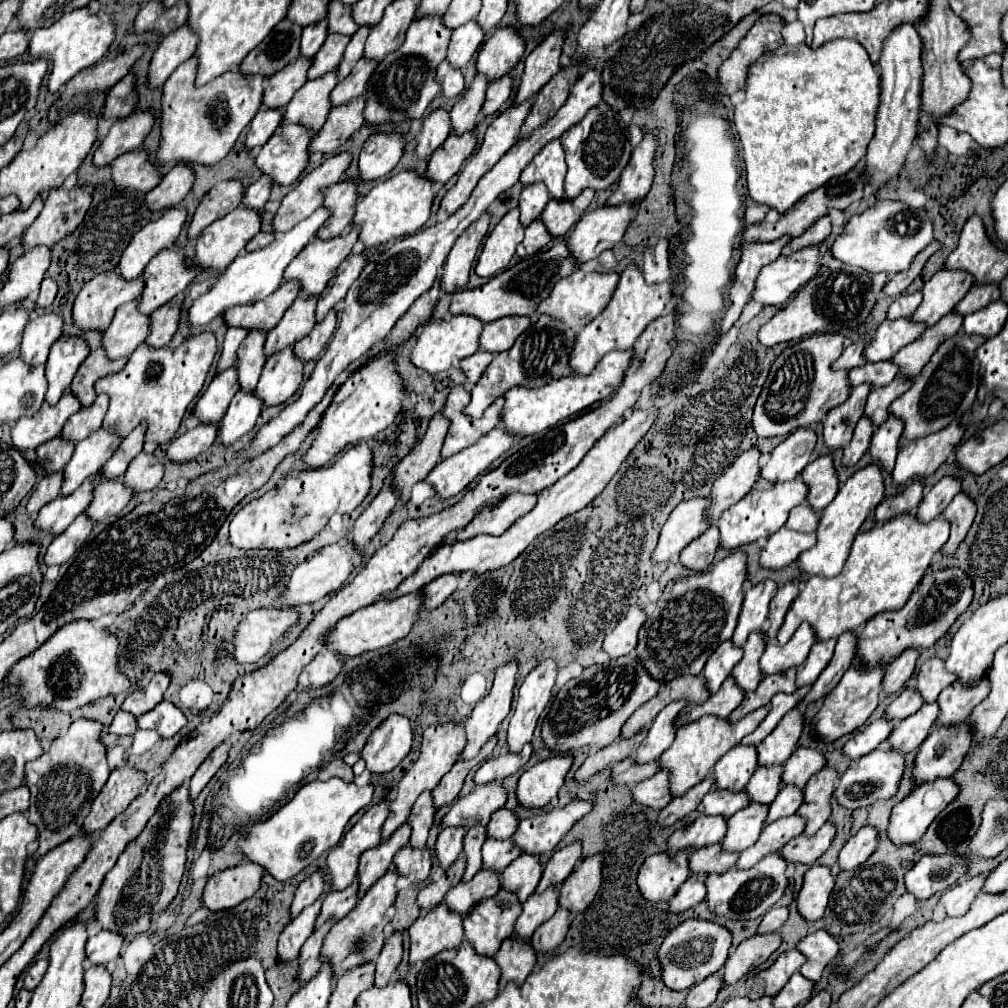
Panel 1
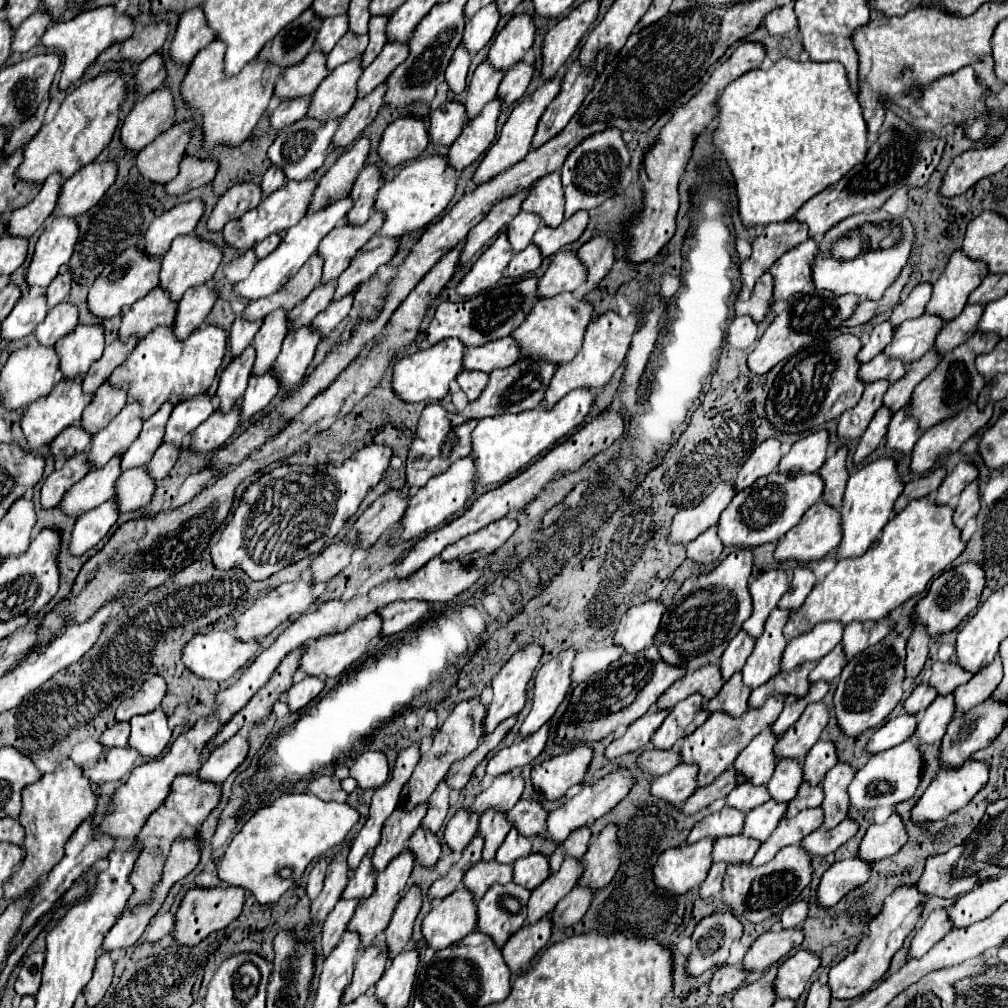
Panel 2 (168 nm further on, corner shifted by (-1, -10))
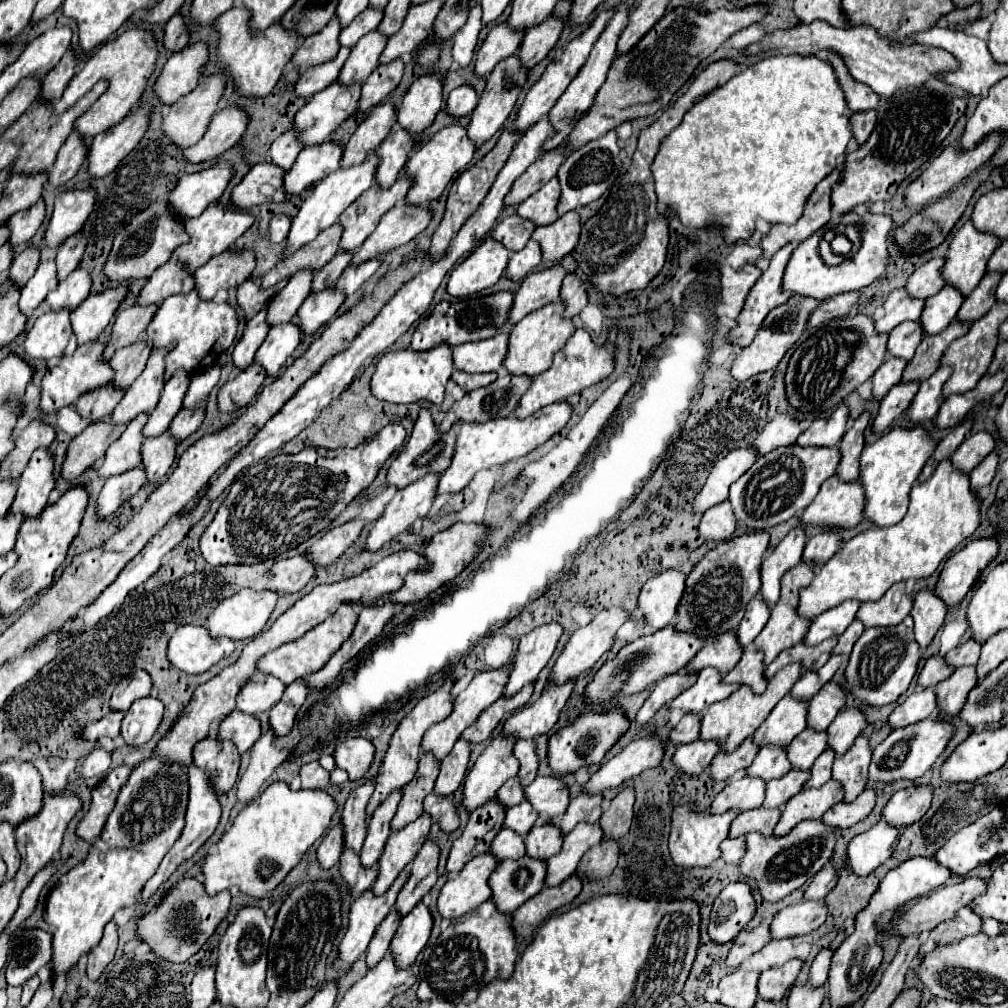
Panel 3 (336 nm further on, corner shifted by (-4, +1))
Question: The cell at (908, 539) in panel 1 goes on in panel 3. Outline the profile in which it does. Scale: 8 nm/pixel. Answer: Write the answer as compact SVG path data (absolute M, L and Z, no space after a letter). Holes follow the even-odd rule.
M942 461L934 475L912 487L904 519L892 527L872 527L852 537L828 563L824 563L808 589L800 591L798 615L814 619L846 599L878 601L900 581L930 577L940 561L968 539L980 523L978 503L970 491L968 475Z

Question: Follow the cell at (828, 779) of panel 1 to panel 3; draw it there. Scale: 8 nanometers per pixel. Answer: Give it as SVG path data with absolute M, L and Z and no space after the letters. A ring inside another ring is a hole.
M858 737L848 753L836 757L832 767L832 779L840 781L844 789L844 801L854 801L868 781L868 765L870 765L870 745L864 737Z

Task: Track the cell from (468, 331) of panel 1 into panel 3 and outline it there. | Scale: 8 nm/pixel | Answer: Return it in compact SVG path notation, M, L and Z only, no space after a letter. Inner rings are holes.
M440 343L432 351L414 351L414 349L398 349L384 353L376 363L376 373L372 375L372 393L390 403L414 403L428 401L440 405L444 399L446 383L454 371L452 361L452 345Z

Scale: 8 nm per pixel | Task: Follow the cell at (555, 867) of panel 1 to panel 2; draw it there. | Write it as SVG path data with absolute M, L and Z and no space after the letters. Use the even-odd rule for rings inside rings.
M581 826L581 828L577 828L573 834L569 834L569 836L565 838L565 842L561 842L561 844L555 848L555 852L551 854L551 858L549 858L549 862L551 862L551 872L557 872L557 868L561 866L563 856L581 858L581 856L587 852L589 840L591 840L591 830L589 830L589 826Z

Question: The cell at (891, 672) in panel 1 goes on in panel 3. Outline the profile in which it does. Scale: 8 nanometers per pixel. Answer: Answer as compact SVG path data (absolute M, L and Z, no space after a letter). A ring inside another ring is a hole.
M920 591L914 597L914 607L910 615L914 619L914 637L920 649L926 649L944 623L946 605L938 597L934 597L932 591Z

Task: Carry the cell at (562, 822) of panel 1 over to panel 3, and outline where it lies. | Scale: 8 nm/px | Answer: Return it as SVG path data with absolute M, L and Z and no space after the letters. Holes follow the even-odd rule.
M656 735L632 741L610 761L606 761L590 779L582 785L582 793L604 793L606 789L618 789L624 781L640 775L646 769L656 767L664 757L664 745Z

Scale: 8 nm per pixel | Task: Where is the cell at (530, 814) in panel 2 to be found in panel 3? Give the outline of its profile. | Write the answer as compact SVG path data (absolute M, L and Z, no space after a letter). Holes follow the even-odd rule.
M536 777L532 785L524 789L528 803L536 809L538 815L554 819L564 815L568 807L568 787L558 777Z

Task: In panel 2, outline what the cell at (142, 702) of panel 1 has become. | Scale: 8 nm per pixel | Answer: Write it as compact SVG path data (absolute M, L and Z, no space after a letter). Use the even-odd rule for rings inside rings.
M151 676L149 680L145 680L145 684L131 698L125 698L117 706L115 718L117 720L131 720L137 714L153 712L161 704L165 690L167 690L165 680L161 676Z

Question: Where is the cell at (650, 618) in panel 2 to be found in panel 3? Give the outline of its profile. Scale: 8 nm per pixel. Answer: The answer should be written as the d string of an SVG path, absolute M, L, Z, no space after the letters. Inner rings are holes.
M670 569L644 583L638 597L638 609L642 611L644 623L654 631L664 629L674 621L676 605L684 591L684 579L686 575Z

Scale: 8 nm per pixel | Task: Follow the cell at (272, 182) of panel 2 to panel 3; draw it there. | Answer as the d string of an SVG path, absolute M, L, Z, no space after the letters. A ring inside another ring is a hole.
M284 133L284 135L280 135L274 143L272 143L272 147L270 147L270 157L272 157L272 163L274 165L278 165L280 169L284 169L284 171L288 171L292 165L294 165L294 161L296 161L296 157L298 157L298 153L302 151L302 147L300 147L300 143L296 143L296 139L294 139L294 133Z

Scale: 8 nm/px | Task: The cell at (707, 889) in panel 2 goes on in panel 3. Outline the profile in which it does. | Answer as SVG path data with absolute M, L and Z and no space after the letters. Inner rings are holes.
M744 835L736 837L736 839L726 839L720 845L720 849L722 849L722 857L720 859L722 859L722 863L726 863L726 865L738 865L740 859L742 859L742 855L744 855L744 851L746 851L744 841L746 841Z

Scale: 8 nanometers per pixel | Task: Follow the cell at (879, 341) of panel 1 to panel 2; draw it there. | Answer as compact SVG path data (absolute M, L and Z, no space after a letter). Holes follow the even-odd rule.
M923 314L919 318L903 322L893 336L893 342L885 348L887 356L901 358L903 362L919 360L935 344L937 334L943 328L943 318L935 314Z

